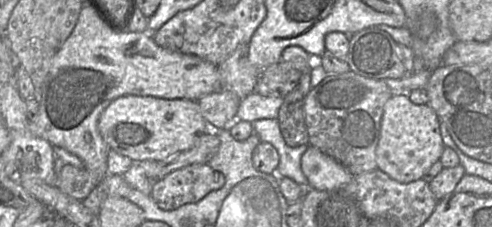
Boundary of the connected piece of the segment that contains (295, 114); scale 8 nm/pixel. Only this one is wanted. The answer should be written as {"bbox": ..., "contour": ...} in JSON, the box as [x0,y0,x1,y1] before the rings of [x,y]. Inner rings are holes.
{"bbox":[277,88,309,147],"contour":[[[295,88],[284,98],[279,108],[277,120],[287,145],[296,147],[309,145],[309,137],[304,118],[304,96]]]}

